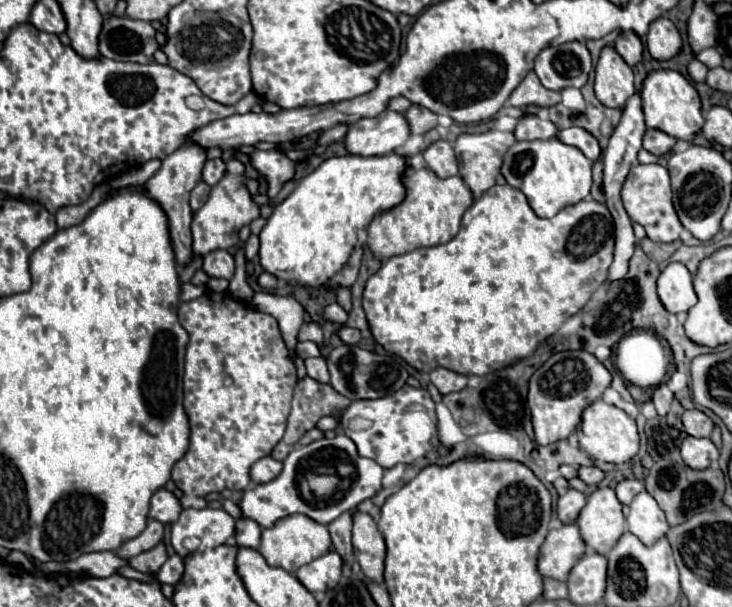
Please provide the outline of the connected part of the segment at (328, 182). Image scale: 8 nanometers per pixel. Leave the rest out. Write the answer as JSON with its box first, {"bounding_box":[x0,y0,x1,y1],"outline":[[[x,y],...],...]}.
{"bounding_box":[261,153,405,287],"outline":[[[397,153],[383,157],[345,155],[323,161],[313,173],[305,175],[295,185],[295,191],[285,201],[273,209],[261,229],[261,267],[287,283],[307,287],[325,285],[347,263],[357,243],[357,229],[367,227],[383,209],[391,209],[403,201],[403,171],[405,157]]]}

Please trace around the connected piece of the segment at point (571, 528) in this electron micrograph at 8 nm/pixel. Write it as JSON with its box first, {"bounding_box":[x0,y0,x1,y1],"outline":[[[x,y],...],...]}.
{"bounding_box":[539,523,587,581],"outline":[[[575,523],[551,529],[539,551],[539,573],[557,581],[567,581],[573,565],[581,559],[587,545]]]}

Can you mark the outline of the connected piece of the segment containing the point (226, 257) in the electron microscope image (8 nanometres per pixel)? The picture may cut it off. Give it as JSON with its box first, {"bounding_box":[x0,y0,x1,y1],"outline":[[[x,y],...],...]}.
{"bounding_box":[201,251,235,279],"outline":[[[211,251],[203,257],[203,267],[201,267],[209,277],[223,277],[231,279],[235,273],[235,261],[233,255],[227,251]]]}

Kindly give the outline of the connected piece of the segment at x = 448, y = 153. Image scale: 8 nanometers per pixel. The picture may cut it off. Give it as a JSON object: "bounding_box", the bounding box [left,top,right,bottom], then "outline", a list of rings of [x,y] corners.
{"bounding_box":[423,141,457,177],"outline":[[[435,141],[423,153],[425,163],[431,171],[439,177],[453,177],[457,175],[457,157],[453,153],[453,145],[449,141]]]}

